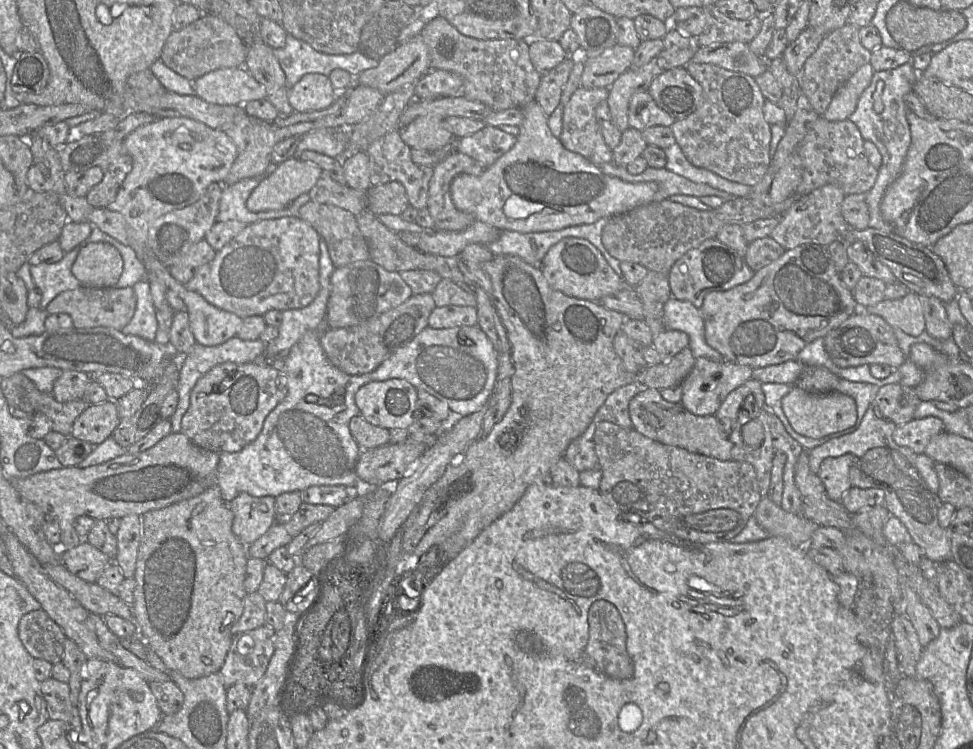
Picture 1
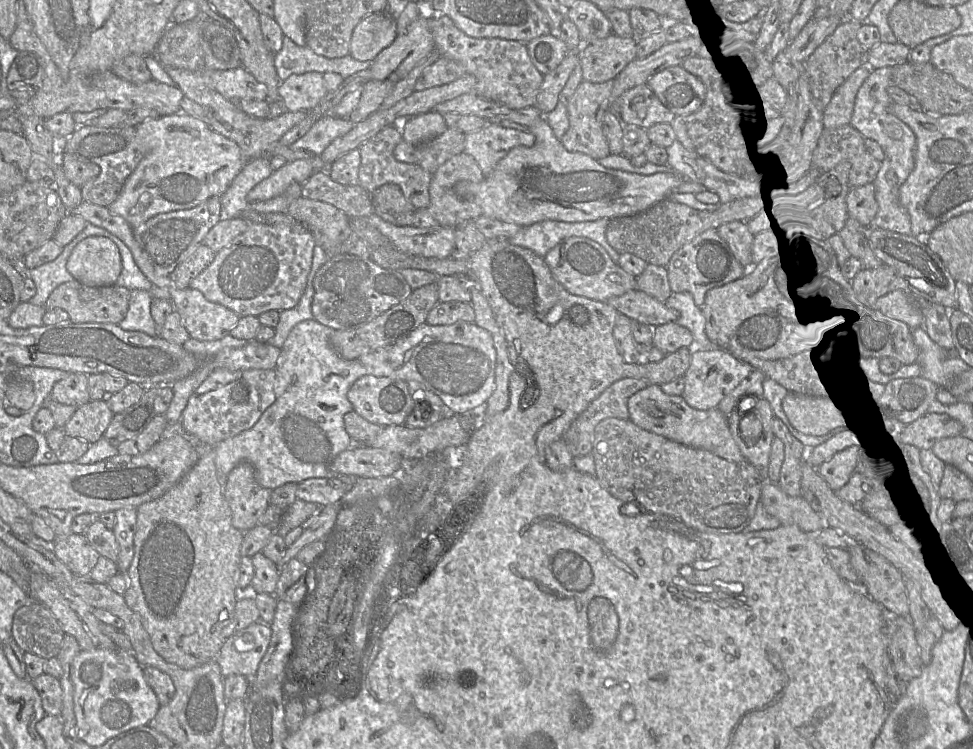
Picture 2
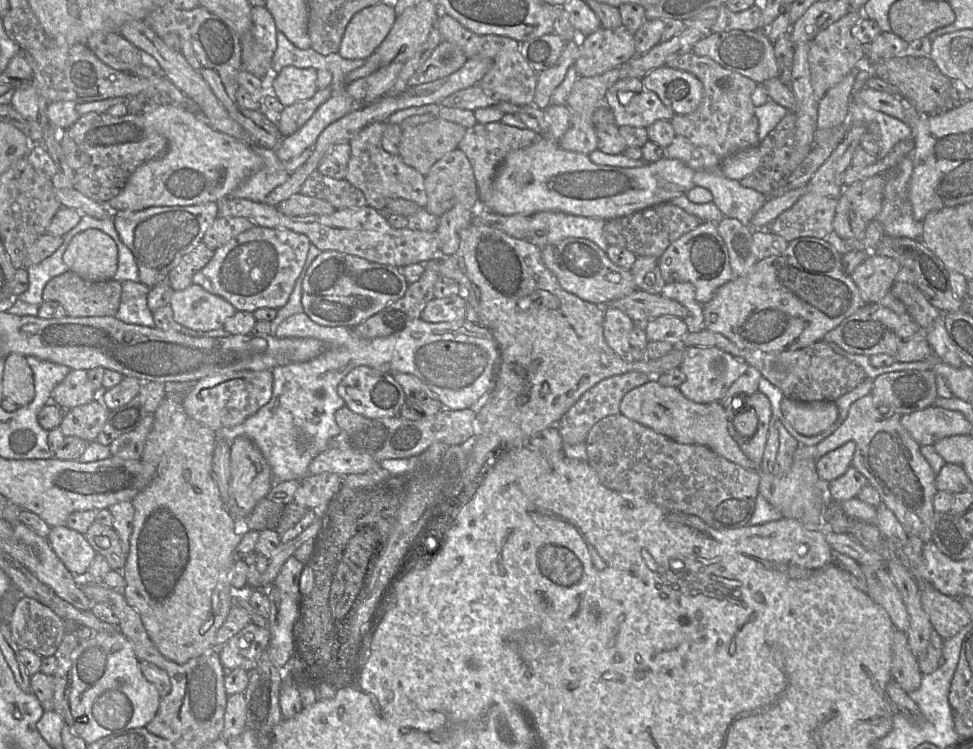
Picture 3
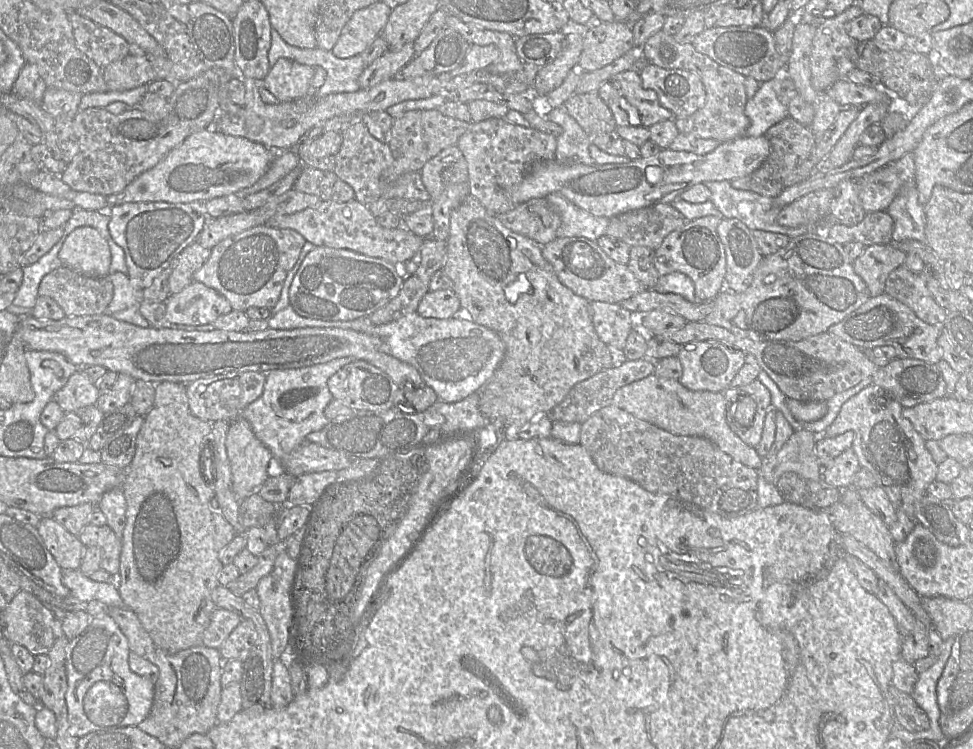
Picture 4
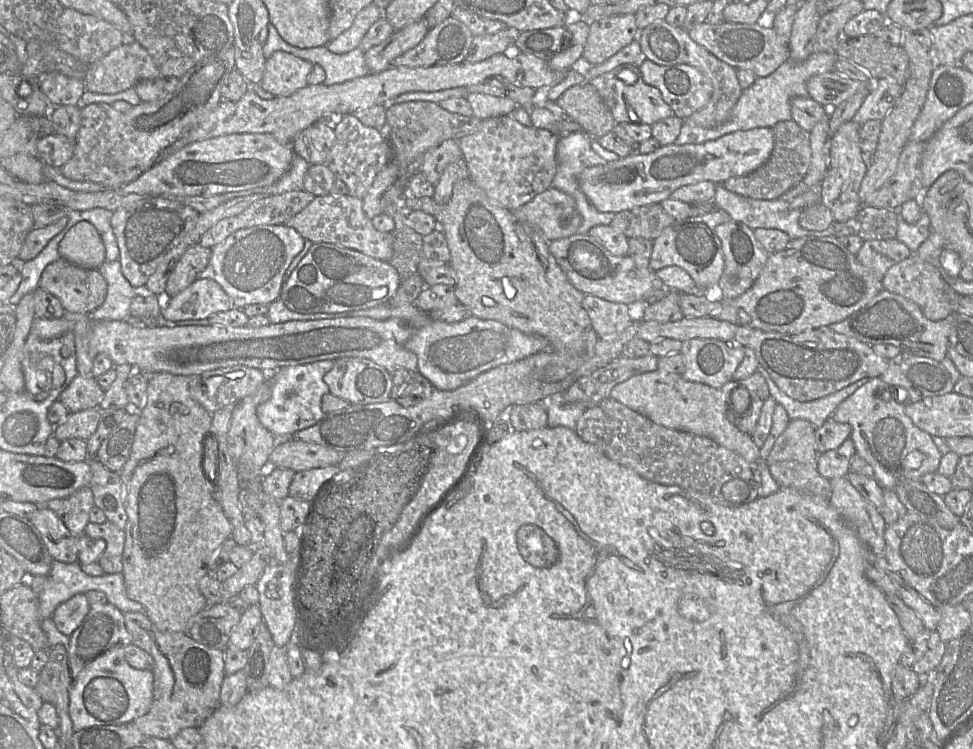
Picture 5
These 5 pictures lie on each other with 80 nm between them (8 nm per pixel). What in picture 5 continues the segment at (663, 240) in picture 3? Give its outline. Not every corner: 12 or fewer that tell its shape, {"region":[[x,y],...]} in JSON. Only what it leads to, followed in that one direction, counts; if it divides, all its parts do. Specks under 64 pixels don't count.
{"region":[[660,203],[614,213],[627,238],[655,240],[676,220]]}

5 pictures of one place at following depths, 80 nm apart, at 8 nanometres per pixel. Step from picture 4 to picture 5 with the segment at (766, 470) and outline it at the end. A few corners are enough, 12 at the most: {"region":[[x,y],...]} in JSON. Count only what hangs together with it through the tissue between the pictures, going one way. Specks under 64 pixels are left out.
{"region":[[790,420],[765,460],[816,466],[815,430]]}

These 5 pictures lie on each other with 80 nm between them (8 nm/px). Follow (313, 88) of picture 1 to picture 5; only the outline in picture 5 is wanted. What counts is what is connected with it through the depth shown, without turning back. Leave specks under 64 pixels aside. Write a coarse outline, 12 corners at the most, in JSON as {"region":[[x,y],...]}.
{"region":[[284,51],[266,59],[261,87],[275,97],[308,85],[314,64]]}

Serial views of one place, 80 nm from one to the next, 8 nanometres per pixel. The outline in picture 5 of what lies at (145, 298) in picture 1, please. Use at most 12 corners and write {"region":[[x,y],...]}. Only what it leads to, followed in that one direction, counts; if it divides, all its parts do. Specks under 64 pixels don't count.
{"region":[[119,260],[99,268],[107,282],[103,304],[93,321],[127,321],[139,290],[124,277]]}

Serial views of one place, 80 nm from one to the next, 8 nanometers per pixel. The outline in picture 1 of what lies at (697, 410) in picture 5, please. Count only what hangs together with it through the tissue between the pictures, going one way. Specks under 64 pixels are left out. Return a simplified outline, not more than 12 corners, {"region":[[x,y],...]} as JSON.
{"region":[[643,387],[630,400],[634,429],[721,461],[733,445],[715,415],[694,415]]}

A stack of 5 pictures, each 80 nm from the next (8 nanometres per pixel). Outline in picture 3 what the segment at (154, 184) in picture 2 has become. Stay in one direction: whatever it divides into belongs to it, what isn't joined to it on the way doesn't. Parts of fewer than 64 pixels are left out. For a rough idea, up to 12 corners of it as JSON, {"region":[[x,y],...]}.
{"region":[[183,106],[139,116],[167,139],[111,212],[220,201],[262,164]]}

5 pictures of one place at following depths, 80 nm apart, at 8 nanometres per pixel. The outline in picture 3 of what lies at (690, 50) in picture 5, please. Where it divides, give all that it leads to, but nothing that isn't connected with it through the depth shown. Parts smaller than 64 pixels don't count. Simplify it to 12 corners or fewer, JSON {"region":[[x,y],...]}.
{"region":[[693,51],[664,66],[703,85],[676,135],[721,160],[759,145],[755,81]]}

